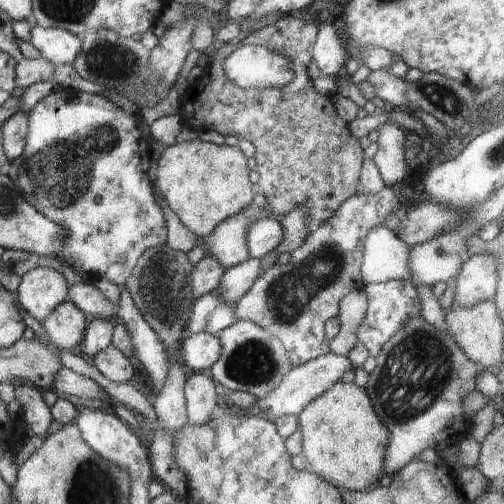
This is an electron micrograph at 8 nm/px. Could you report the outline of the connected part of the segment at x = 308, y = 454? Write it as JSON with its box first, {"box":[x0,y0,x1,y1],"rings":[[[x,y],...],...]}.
{"box":[298,382,389,491],"rings":[[[336,382],[300,412],[298,423],[298,429],[302,433],[304,456],[321,480],[336,486],[340,491],[364,491],[376,484],[384,485],[386,479],[383,457],[389,433],[374,413],[364,388],[358,387],[355,383]]]}

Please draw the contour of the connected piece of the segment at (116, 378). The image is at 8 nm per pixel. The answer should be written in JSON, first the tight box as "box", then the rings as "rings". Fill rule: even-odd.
{"box":[92,344,134,384],"rings":[[[112,344],[94,359],[92,365],[108,380],[115,384],[132,382],[134,368],[124,354]]]}

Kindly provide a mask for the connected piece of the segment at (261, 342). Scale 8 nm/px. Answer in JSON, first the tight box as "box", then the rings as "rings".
{"box":[208,322,294,399],"rings":[[[234,322],[219,333],[218,341],[221,345],[221,354],[208,374],[214,383],[228,390],[246,392],[260,399],[280,385],[294,368],[280,340],[254,322]]]}

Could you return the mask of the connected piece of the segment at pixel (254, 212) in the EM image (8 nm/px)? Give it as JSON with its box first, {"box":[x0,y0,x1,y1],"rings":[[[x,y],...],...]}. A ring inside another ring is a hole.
{"box":[200,204,272,269],"rings":[[[251,204],[248,209],[226,218],[212,230],[210,236],[200,241],[208,250],[206,256],[212,256],[224,269],[247,262],[248,228],[251,223],[269,216],[272,216],[269,209]]]}

